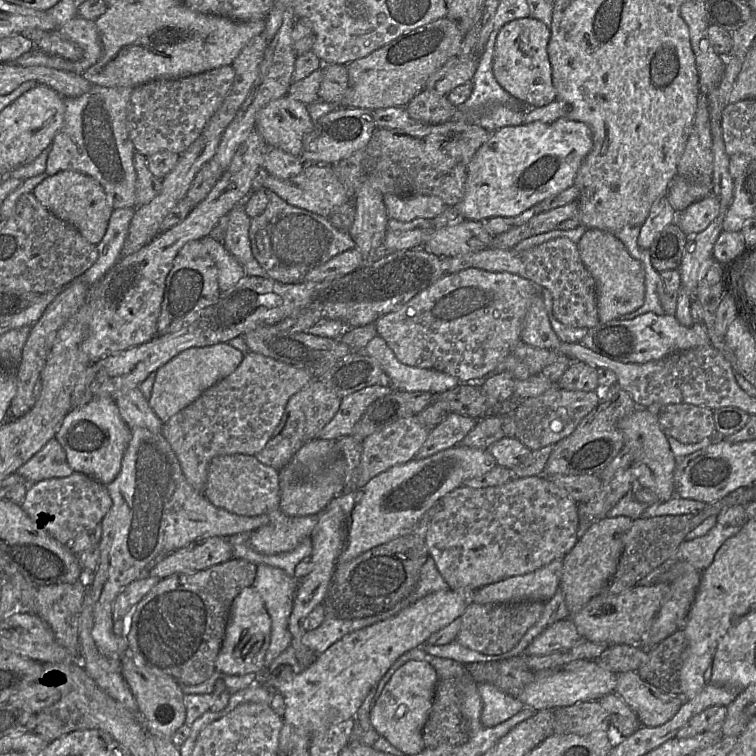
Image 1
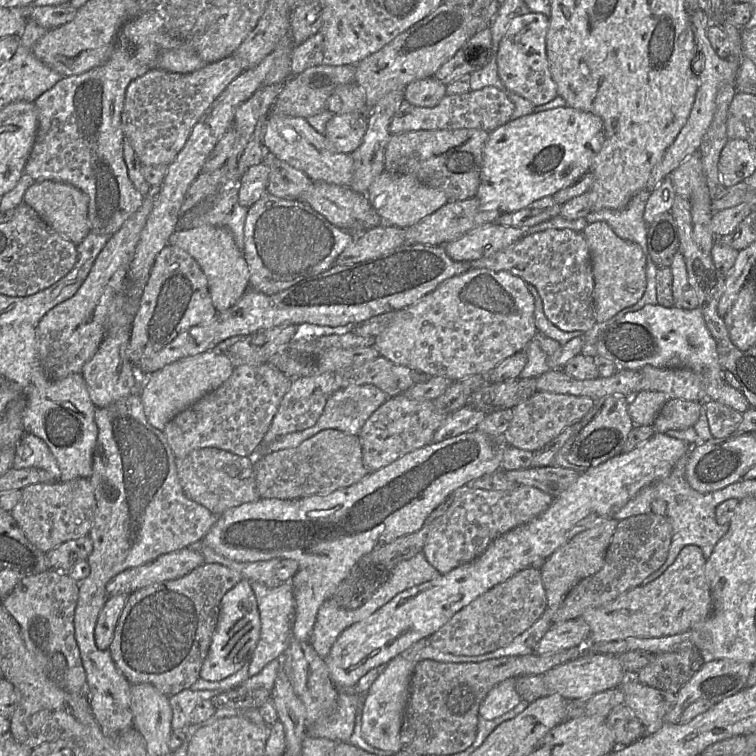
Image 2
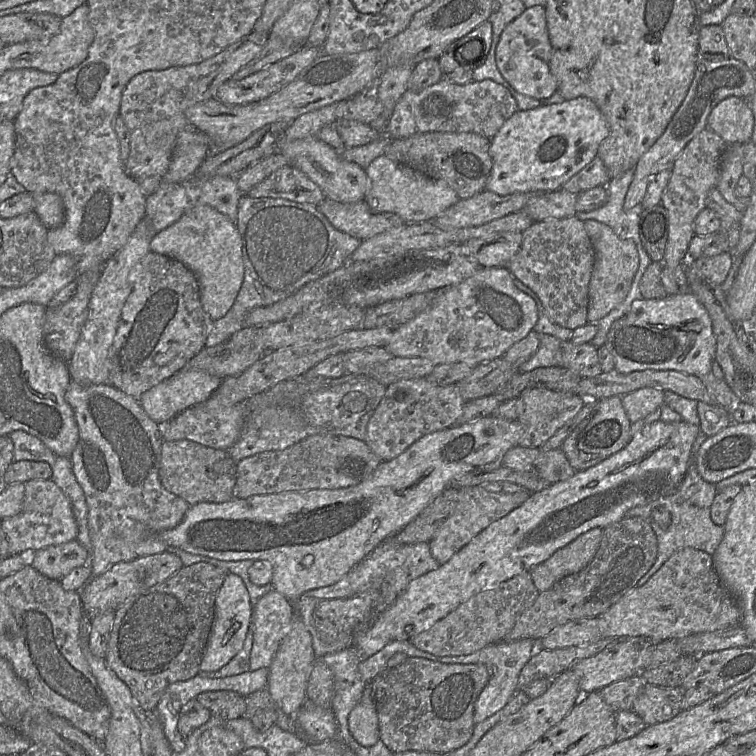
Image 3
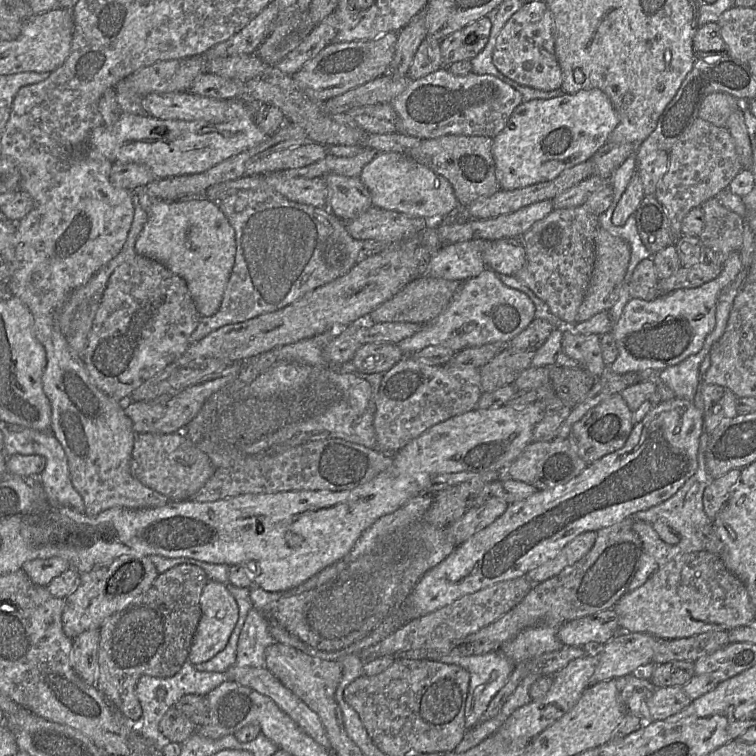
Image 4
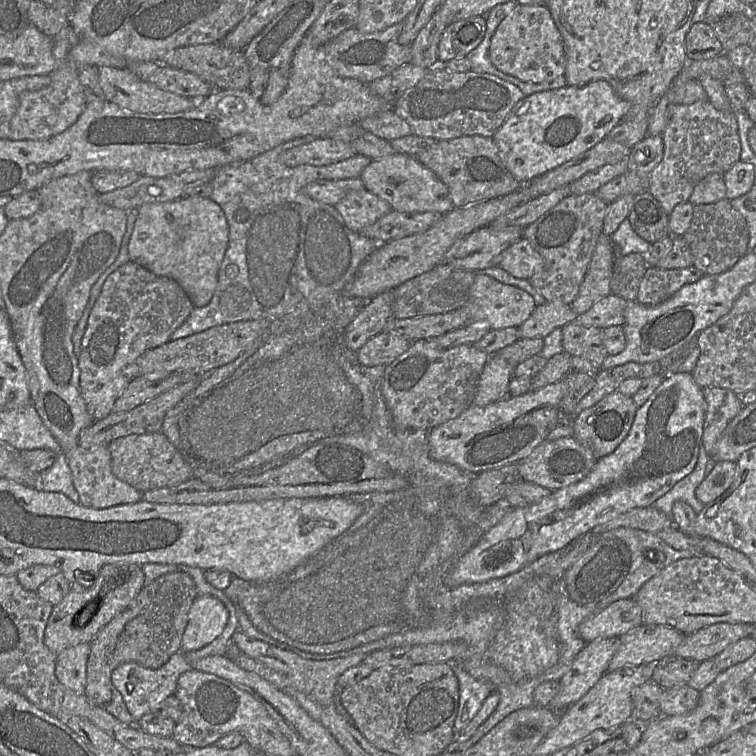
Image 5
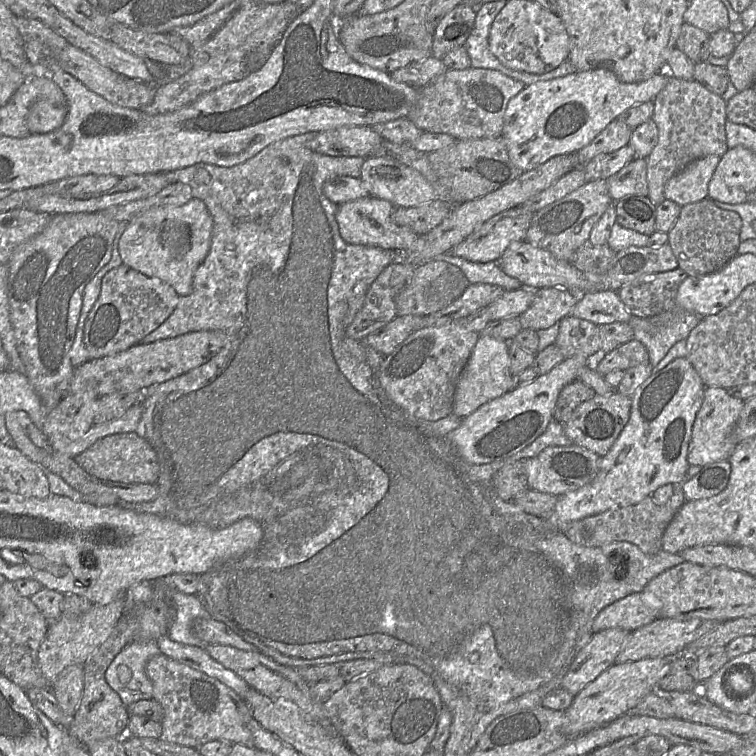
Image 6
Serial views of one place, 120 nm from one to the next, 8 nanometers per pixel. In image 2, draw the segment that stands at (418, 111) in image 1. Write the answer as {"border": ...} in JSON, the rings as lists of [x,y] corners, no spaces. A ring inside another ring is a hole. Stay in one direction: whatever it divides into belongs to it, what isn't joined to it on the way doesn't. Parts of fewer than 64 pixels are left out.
{"border":[[[435,77],[409,83],[404,91],[404,101],[419,107],[434,107],[447,95],[446,85]]]}

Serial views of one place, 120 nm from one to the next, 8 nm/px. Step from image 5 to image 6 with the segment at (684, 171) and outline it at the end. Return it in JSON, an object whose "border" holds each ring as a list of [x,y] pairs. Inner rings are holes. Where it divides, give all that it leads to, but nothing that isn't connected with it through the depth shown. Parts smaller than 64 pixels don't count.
{"border":[[[670,76],[667,85],[654,98],[653,104],[652,120],[658,128],[658,141],[646,161],[648,197],[657,206],[665,200],[664,186],[671,177],[681,172],[690,162],[696,159],[709,155],[721,157],[729,149],[725,132],[725,124],[728,120],[726,117],[726,100],[694,80]]]}

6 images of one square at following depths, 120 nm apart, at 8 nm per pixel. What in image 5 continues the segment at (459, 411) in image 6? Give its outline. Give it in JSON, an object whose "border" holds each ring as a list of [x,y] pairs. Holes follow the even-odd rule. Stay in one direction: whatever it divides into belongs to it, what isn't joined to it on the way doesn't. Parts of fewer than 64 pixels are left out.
{"border":[[[499,354],[490,355],[479,379],[473,406],[484,407],[508,396],[509,383],[515,377],[515,366]]]}

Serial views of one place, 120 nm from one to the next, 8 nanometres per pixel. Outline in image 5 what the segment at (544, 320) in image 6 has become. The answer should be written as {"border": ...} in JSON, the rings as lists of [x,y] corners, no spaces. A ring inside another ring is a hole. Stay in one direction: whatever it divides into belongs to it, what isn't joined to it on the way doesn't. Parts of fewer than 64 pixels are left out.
{"border":[[[546,301],[536,306],[531,316],[519,327],[520,338],[545,338],[553,330],[576,320],[571,305]]]}

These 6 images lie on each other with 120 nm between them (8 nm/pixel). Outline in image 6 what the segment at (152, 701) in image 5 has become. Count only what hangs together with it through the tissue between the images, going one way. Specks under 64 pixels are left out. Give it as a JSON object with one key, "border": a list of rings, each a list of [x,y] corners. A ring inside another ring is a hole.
{"border":[[[155,640],[133,641],[125,646],[106,670],[108,685],[118,694],[125,707],[130,704],[153,699],[153,685],[146,675],[146,664],[154,656],[161,654]]]}

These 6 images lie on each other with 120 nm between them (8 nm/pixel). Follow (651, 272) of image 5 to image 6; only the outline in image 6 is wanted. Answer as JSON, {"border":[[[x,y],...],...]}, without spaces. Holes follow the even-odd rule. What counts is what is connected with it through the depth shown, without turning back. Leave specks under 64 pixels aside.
{"border":[[[679,268],[646,274],[621,287],[617,294],[632,316],[649,318],[676,307],[676,293],[687,277],[688,275]]]}

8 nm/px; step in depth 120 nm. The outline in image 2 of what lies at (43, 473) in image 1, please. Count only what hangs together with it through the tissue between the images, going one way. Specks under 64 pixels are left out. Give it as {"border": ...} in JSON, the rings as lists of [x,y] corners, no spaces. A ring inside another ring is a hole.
{"border":[[[24,434],[16,446],[12,468],[39,468],[60,480],[61,471],[55,457],[43,440],[32,434]]]}

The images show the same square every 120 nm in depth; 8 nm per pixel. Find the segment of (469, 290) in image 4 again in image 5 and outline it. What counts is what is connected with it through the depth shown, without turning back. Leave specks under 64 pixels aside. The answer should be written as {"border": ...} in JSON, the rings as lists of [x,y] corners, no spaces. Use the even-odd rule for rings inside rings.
{"border":[[[484,273],[476,275],[468,301],[470,322],[487,322],[491,330],[520,327],[534,312],[534,298],[525,290],[504,284]]]}

